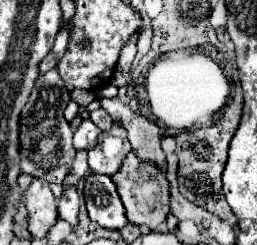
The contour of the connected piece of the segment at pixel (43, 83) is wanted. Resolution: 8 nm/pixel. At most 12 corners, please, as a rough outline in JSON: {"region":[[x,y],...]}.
{"region":[[59,72],[37,78],[19,120],[21,172],[63,188],[77,224],[75,158]]}

